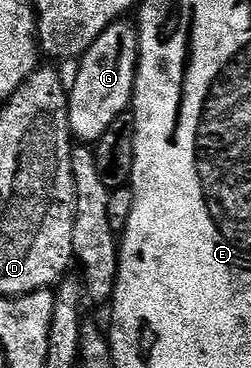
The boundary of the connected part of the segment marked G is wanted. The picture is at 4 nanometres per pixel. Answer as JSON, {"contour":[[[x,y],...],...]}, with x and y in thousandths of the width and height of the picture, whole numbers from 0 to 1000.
{"contour":[[[466,63],[422,73],[390,106],[315,158],[319,177],[295,226],[271,247],[271,310],[291,375],[323,391],[367,394],[490,315],[522,288],[530,228],[558,158],[558,92],[546,71]]]}

